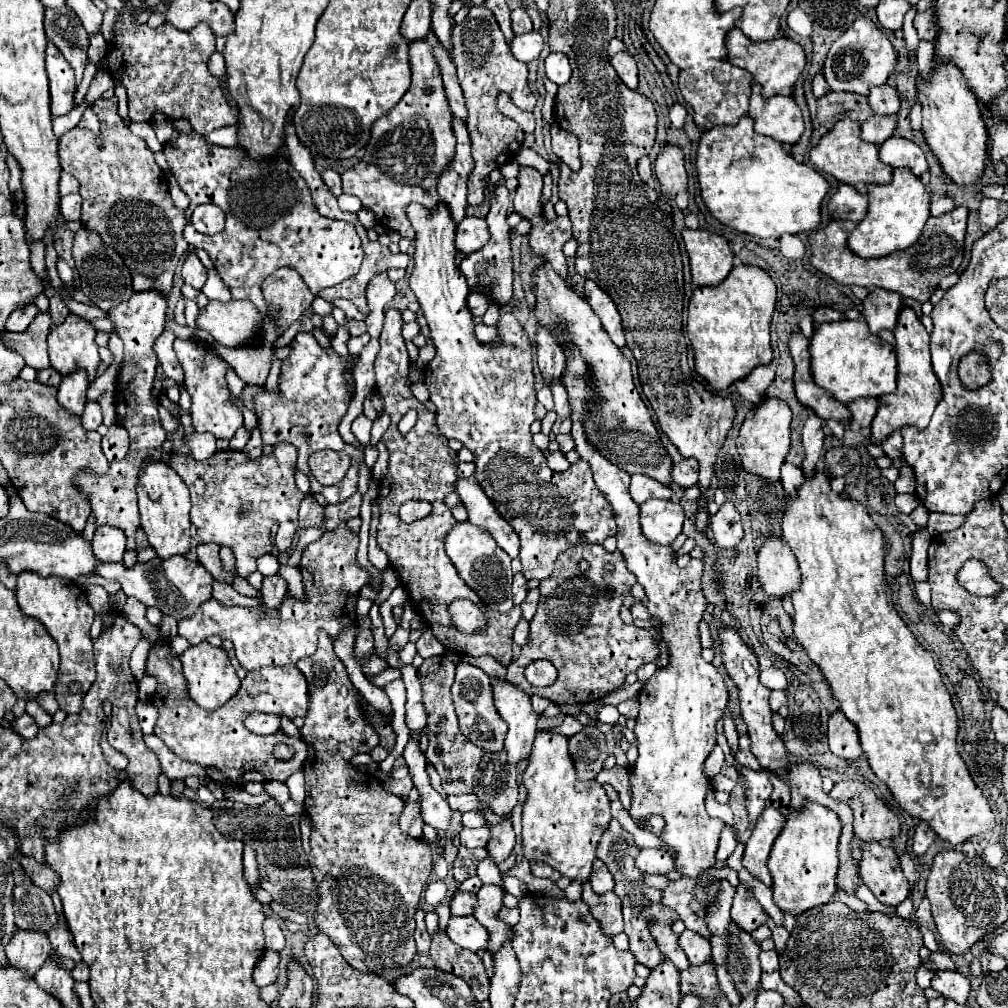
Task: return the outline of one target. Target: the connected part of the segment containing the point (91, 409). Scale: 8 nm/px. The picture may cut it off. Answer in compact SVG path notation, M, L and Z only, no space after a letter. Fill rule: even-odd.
M86 401L84 413L82 413L82 425L86 429L96 429L102 423L102 411L98 401Z

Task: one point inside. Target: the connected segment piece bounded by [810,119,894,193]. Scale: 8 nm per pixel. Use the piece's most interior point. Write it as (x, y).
(842, 153)

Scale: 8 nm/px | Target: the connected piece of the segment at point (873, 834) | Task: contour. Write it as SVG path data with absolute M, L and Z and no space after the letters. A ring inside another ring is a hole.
M844 779L834 785L830 797L846 803L854 813L854 835L862 841L886 841L900 835L900 819L890 811L862 779Z

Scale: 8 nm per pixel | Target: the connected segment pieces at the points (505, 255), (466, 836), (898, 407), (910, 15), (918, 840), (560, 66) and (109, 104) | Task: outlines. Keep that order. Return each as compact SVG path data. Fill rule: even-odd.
M502 177L498 181L498 185L492 191L490 197L490 213L486 215L488 221L488 229L490 229L490 241L484 245L484 249L464 257L464 261L460 263L460 271L464 273L464 277L468 279L468 285L480 285L480 283L494 283L492 295L500 305L508 303L512 297L512 261L510 261L510 227L506 223L506 215L508 215L508 207L510 207L510 191L506 187L506 179Z
M488 827L462 829L460 831L460 843L466 845L466 847L484 847L488 839L490 839L490 829Z
M904 307L898 317L898 325L894 329L896 337L896 355L898 355L898 387L894 393L880 397L880 409L870 425L872 441L882 443L894 431L900 431L906 425L916 429L924 429L942 397L942 385L930 363L930 335L924 325L918 321L916 313L910 307Z
M912 5L910 10L908 11L908 13L906 13L904 17L904 22L902 26L906 45L912 51L917 51L920 42L917 32L913 26L913 20L916 13L916 7L915 5Z
M920 821L918 827L916 827L916 833L914 833L914 845L912 845L912 851L920 857L926 853L926 849L932 845L932 841L936 839L936 833L930 829L928 823Z
M550 53L546 57L546 77L556 85L564 85L570 79L570 63L564 53Z
M118 97L112 99L96 99L94 101L94 113L100 119L100 135L102 135L102 149L98 147L98 139L94 133L87 129L74 127L62 139L60 139L60 165L64 171L72 173L80 183L80 195L82 195L82 225L90 231L96 231L106 245L110 245L126 263L126 267L132 273L132 285L134 291L144 289L160 289L164 295L172 289L172 277L174 269L180 261L180 257L188 251L188 241L182 235L182 229L186 225L184 211L174 207L168 183L164 181L162 169L156 165L154 155L144 139L130 133L124 119L118 115Z

